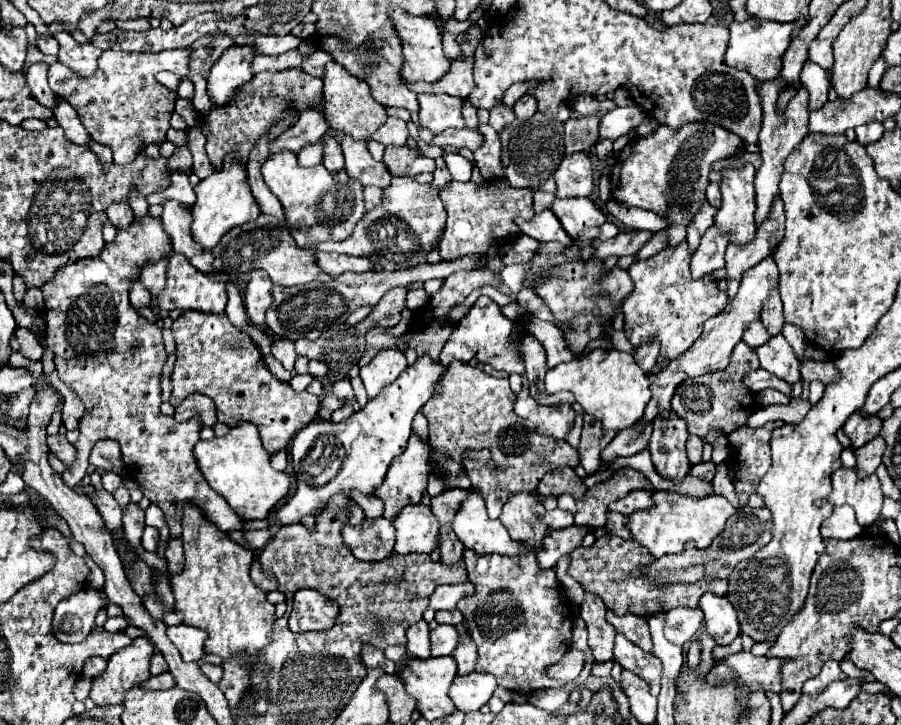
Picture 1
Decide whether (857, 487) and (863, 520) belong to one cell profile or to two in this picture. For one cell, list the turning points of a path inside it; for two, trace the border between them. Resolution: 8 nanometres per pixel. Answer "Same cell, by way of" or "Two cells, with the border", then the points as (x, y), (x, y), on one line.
Same cell, by way of (865, 500)

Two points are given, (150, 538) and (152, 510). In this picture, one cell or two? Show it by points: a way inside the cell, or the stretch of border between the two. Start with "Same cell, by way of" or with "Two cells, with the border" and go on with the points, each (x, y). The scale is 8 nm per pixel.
Two cells, with the border (147, 525), (157, 528), (161, 536), (161, 540), (156, 553)

